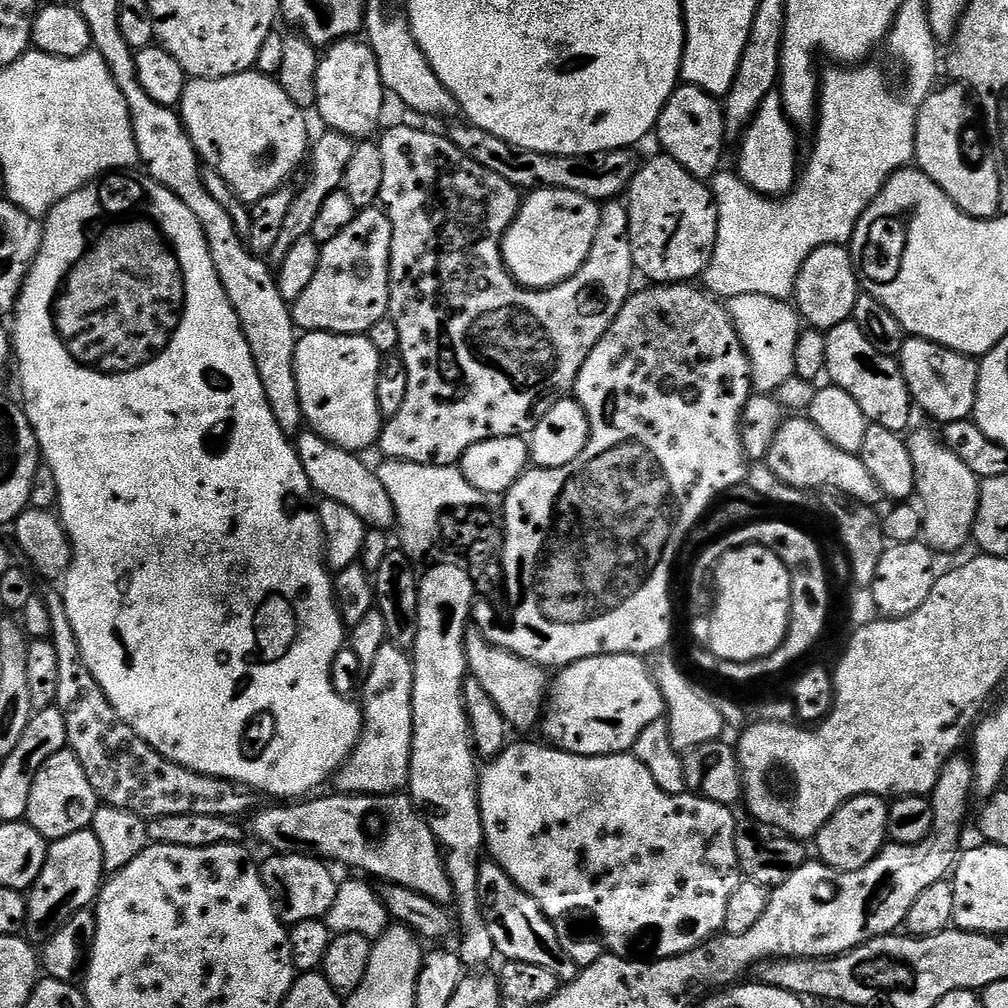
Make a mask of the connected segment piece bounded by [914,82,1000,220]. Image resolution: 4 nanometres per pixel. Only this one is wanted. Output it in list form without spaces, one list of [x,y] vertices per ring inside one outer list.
[[[948,82],[948,85],[937,87],[926,98],[926,102],[922,102],[922,106],[916,109],[916,159],[914,161],[915,167],[919,168],[933,181],[948,197],[956,203],[968,216],[972,216],[975,220],[990,220],[993,219],[1000,212],[1000,180],[996,176],[996,172],[992,172],[992,168],[984,168],[981,171],[969,171],[959,158],[958,142],[960,140],[960,120],[964,120],[964,99],[970,95],[969,89],[959,82]]]

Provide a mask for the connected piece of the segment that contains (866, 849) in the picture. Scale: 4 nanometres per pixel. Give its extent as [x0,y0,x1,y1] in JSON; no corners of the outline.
[814,796,888,872]

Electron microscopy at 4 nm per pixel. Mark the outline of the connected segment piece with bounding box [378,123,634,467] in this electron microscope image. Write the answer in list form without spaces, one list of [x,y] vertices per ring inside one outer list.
[[[397,123],[396,128],[385,127],[384,137],[378,140],[382,150],[382,190],[379,203],[383,211],[388,213],[388,221],[392,227],[390,242],[390,262],[388,263],[388,311],[394,326],[398,326],[400,339],[399,354],[406,362],[408,385],[406,386],[406,402],[402,402],[402,410],[394,414],[381,427],[378,449],[381,457],[390,460],[405,460],[408,463],[432,464],[435,467],[459,465],[462,454],[470,450],[478,442],[486,442],[490,438],[506,438],[507,436],[527,437],[538,426],[538,422],[560,400],[565,399],[575,389],[576,379],[594,346],[606,334],[606,330],[614,322],[618,310],[626,303],[634,291],[632,276],[632,247],[628,233],[628,210],[623,203],[608,202],[601,207],[598,234],[594,234],[594,246],[582,262],[582,266],[570,278],[552,288],[524,288],[517,284],[508,273],[508,267],[500,253],[500,243],[504,241],[504,231],[514,222],[520,209],[521,189],[514,187],[506,178],[494,174],[494,170],[486,170],[486,166],[478,166],[458,146],[448,141],[447,135],[426,134],[422,130],[410,130],[406,125]]]

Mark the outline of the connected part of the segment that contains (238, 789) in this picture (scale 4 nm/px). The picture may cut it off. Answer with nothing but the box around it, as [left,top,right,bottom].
[42,586,257,820]

